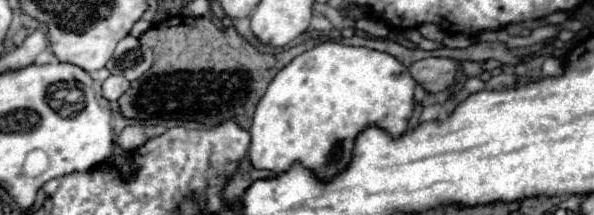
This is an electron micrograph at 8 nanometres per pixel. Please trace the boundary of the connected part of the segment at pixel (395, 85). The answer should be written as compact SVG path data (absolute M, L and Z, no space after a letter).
M332 41L320 43L314 49L292 59L272 79L266 93L260 97L250 127L252 143L248 149L248 157L256 169L266 169L274 175L286 173L296 161L320 181L332 181L350 165L354 141L364 129L378 127L386 131L392 139L398 139L406 133L408 119L414 111L414 87L416 83L410 77L408 67L398 63L388 53L368 47L340 45Z

